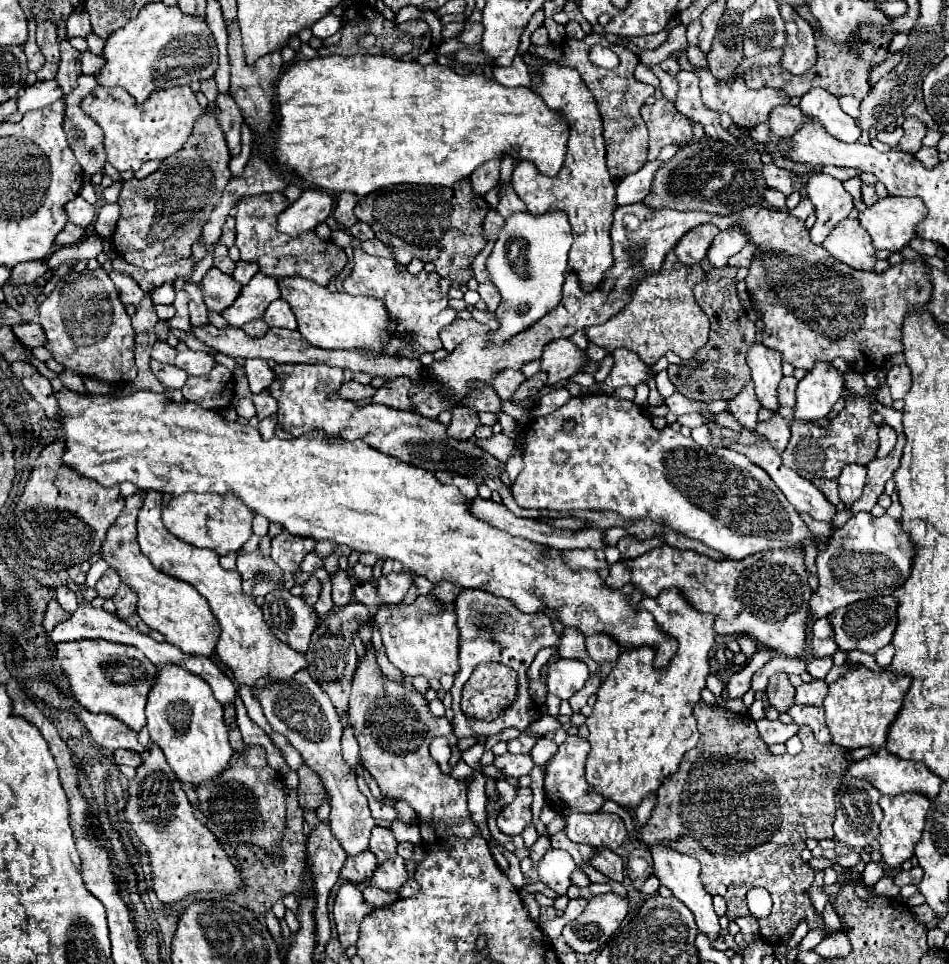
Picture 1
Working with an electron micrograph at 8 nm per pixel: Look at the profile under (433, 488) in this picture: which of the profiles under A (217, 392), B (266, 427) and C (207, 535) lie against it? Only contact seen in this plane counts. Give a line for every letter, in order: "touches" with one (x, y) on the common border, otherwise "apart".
A: touches (202, 405)
B: touches (262, 436)
C: touches (218, 496)

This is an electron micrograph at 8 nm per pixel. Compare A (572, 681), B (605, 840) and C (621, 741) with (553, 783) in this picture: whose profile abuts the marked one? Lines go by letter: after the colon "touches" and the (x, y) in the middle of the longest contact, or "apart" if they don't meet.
A: apart
B: touches (582, 813)
C: touches (584, 773)

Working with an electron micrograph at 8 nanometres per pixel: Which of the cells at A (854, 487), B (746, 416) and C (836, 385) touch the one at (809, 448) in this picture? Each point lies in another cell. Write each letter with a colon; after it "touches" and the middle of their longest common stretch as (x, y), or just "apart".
A: touches (851, 463)
B: apart
C: touches (803, 421)

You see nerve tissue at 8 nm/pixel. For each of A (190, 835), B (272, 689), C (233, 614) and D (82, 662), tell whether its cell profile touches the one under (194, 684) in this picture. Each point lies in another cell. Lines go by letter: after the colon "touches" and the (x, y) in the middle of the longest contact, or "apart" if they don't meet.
A: touches (168, 763)
B: apart
C: apart
D: touches (147, 694)

